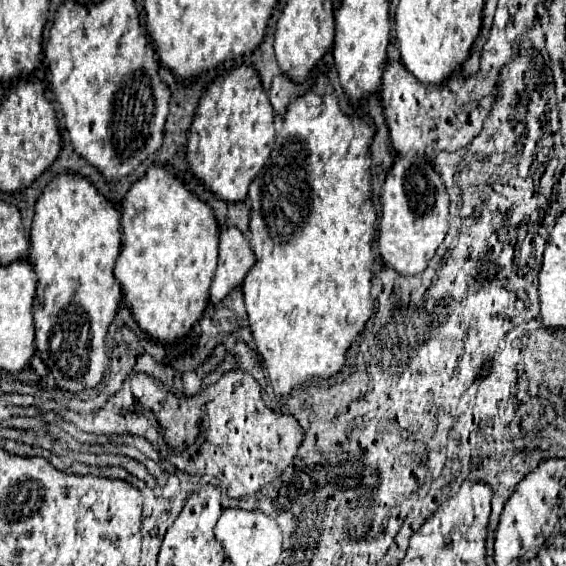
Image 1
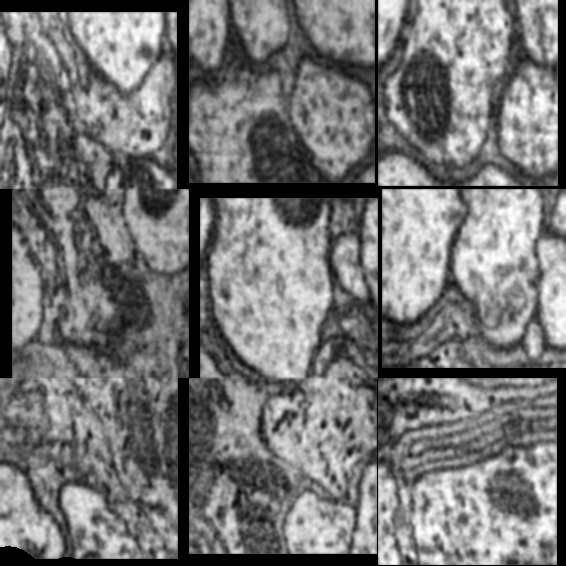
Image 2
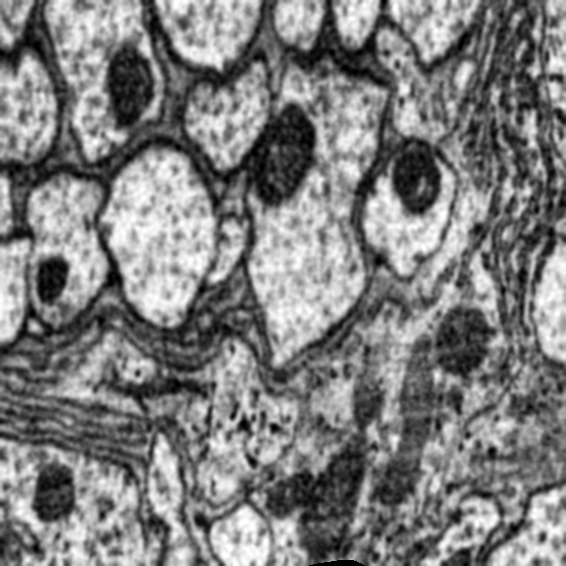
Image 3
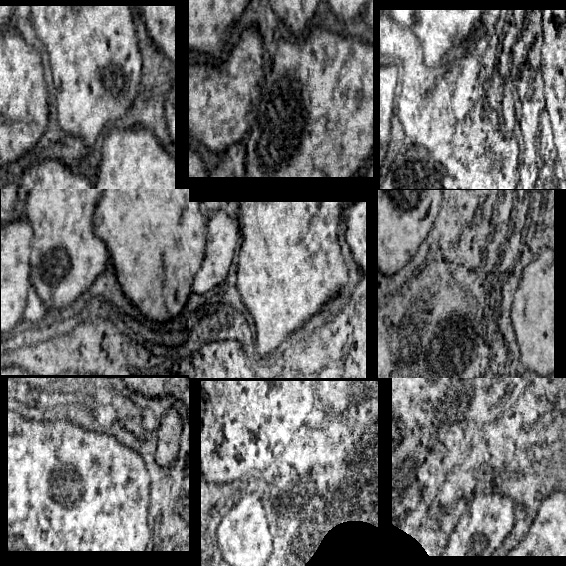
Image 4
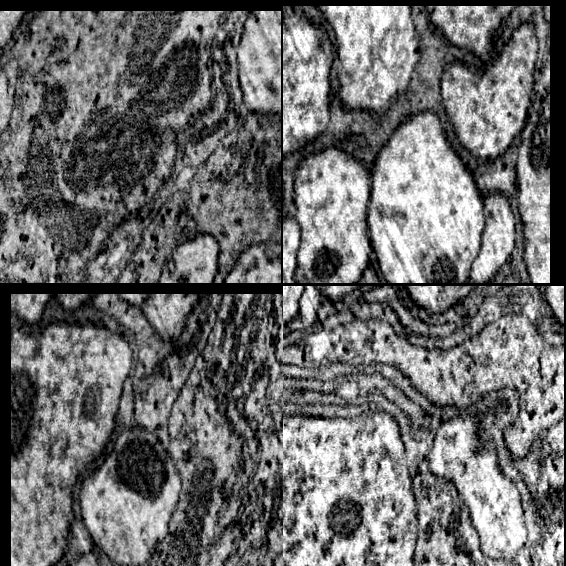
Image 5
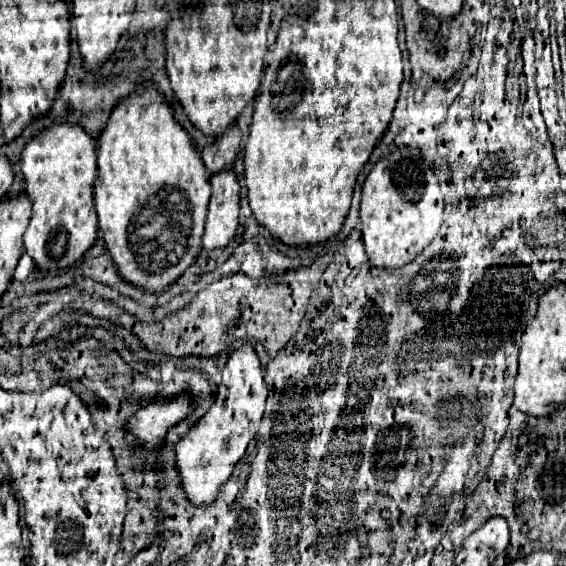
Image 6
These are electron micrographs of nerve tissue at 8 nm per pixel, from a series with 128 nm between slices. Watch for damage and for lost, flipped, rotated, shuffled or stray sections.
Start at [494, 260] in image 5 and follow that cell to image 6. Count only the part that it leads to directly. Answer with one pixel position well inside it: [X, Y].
[223, 220]

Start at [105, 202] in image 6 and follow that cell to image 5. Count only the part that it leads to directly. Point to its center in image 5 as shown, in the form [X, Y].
[425, 219]

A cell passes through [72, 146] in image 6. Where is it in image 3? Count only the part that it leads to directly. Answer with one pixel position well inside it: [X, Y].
[70, 265]

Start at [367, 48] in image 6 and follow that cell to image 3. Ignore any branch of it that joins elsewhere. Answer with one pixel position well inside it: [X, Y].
[306, 268]

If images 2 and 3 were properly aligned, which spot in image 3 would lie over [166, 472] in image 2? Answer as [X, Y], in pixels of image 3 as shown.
[388, 479]

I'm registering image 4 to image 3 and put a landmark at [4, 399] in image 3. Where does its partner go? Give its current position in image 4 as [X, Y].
[12, 384]

